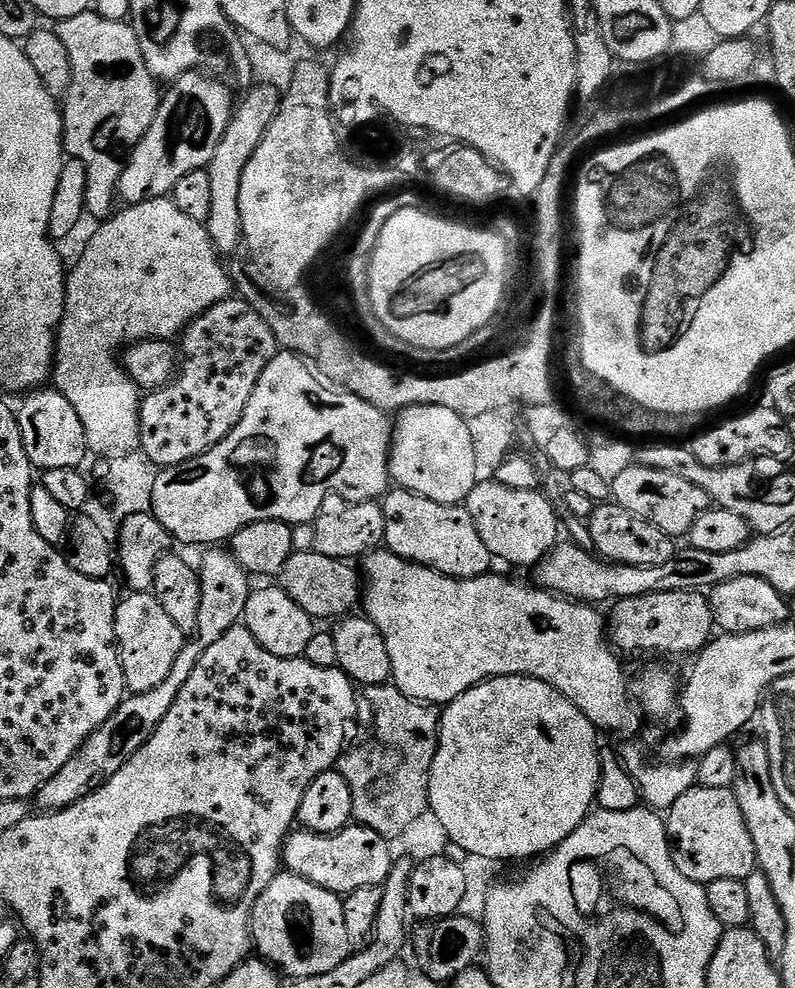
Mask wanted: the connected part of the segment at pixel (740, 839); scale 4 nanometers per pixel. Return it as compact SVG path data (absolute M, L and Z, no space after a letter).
M695 786L668 809L666 823L674 866L686 878L706 886L718 882L718 878L745 881L751 872L757 871L754 838L746 830L746 818L742 818L738 798L734 798L731 788Z

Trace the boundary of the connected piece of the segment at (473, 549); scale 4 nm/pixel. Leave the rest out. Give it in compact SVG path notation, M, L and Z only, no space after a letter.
M396 486L383 497L382 507L386 518L384 544L387 551L398 554L412 564L421 564L438 574L459 580L476 580L493 571L494 557L486 550L486 542L474 526L467 507L458 504L430 502L416 492Z

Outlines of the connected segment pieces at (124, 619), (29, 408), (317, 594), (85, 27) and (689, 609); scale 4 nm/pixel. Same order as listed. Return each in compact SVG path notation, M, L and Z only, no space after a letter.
M133 592L125 597L116 605L116 646L120 649L125 689L139 694L162 686L186 643L186 633L174 626L170 614L162 610L162 602L151 592Z
M36 390L23 397L24 405L18 408L18 419L22 430L22 446L26 446L26 458L30 458L33 469L49 472L63 468L80 468L83 460L90 456L82 418L74 406L66 402L61 392Z
M293 552L292 557L282 566L278 577L279 587L283 588L306 614L312 616L313 621L328 620L335 622L351 613L352 608L361 603L362 580L351 563L338 558L326 558L326 554L311 552Z
M89 10L74 18L59 21L54 31L62 38L66 50L70 50L72 71L70 90L62 100L64 151L86 166L87 215L108 218L113 215L112 203L117 203L120 175L124 172L124 164L116 156L127 157L138 146L138 142L142 142L146 130L150 130L150 122L154 122L154 114L162 99L162 88L156 77L150 74L146 58L142 58L142 46L131 23L103 20L97 12Z
M659 592L646 594L638 598L626 598L615 601L612 617L606 620L608 639L615 651L657 652L660 656L688 656L699 654L714 636L712 601L704 592Z

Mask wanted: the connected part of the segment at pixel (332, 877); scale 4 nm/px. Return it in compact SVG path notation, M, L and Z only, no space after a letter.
M349 826L329 836L296 830L284 841L282 864L295 876L314 882L314 886L322 886L322 890L347 894L362 890L362 886L383 885L394 863L392 847L382 834L359 826Z

